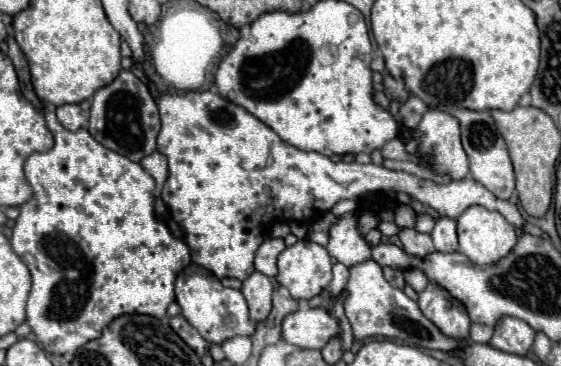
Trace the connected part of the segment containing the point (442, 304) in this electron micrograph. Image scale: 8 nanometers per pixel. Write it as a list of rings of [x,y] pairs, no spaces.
[[[428,283],[428,287],[418,295],[418,305],[422,313],[448,337],[452,339],[468,339],[470,317],[466,307],[456,301],[448,291],[440,289],[436,283]]]

